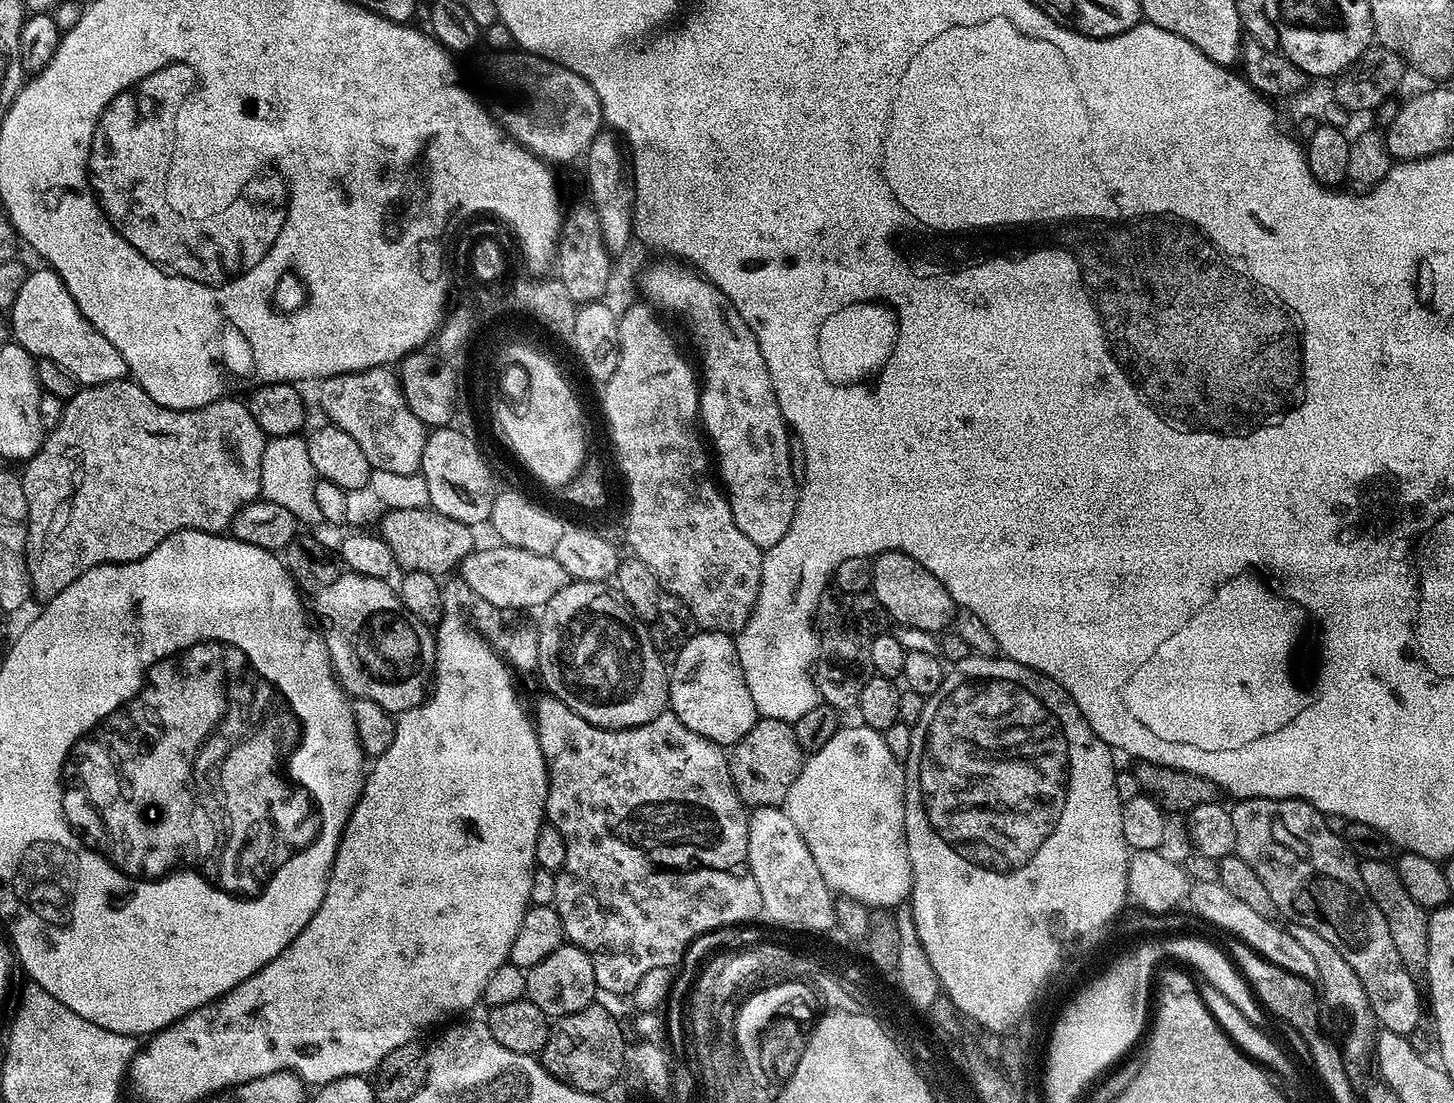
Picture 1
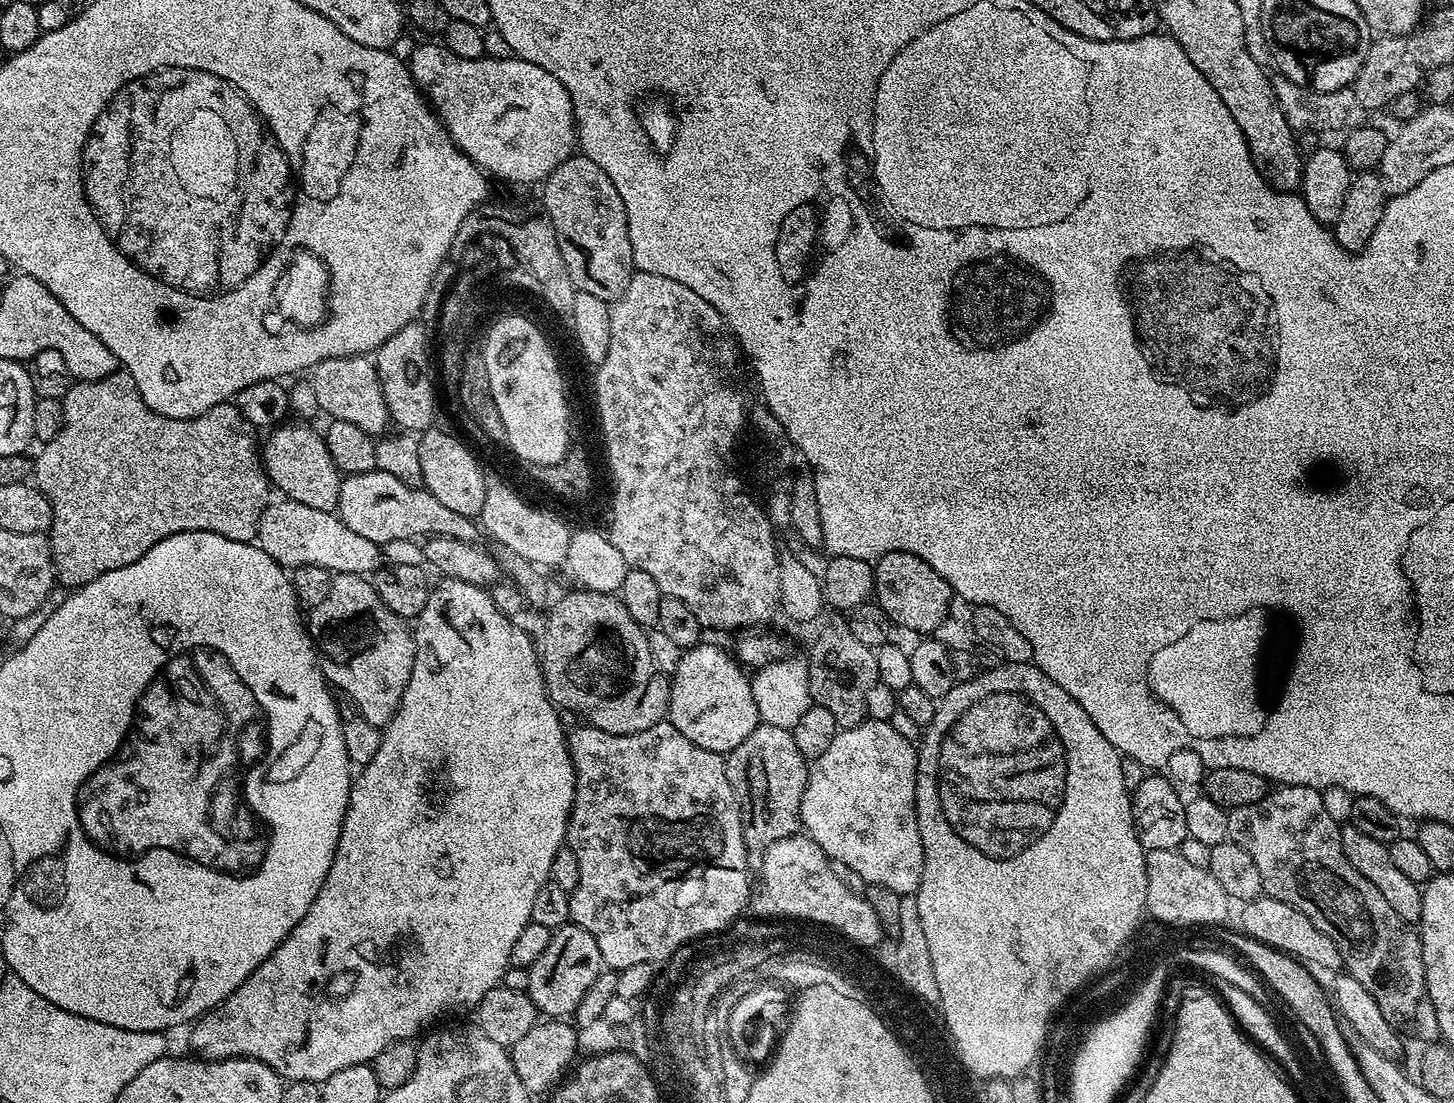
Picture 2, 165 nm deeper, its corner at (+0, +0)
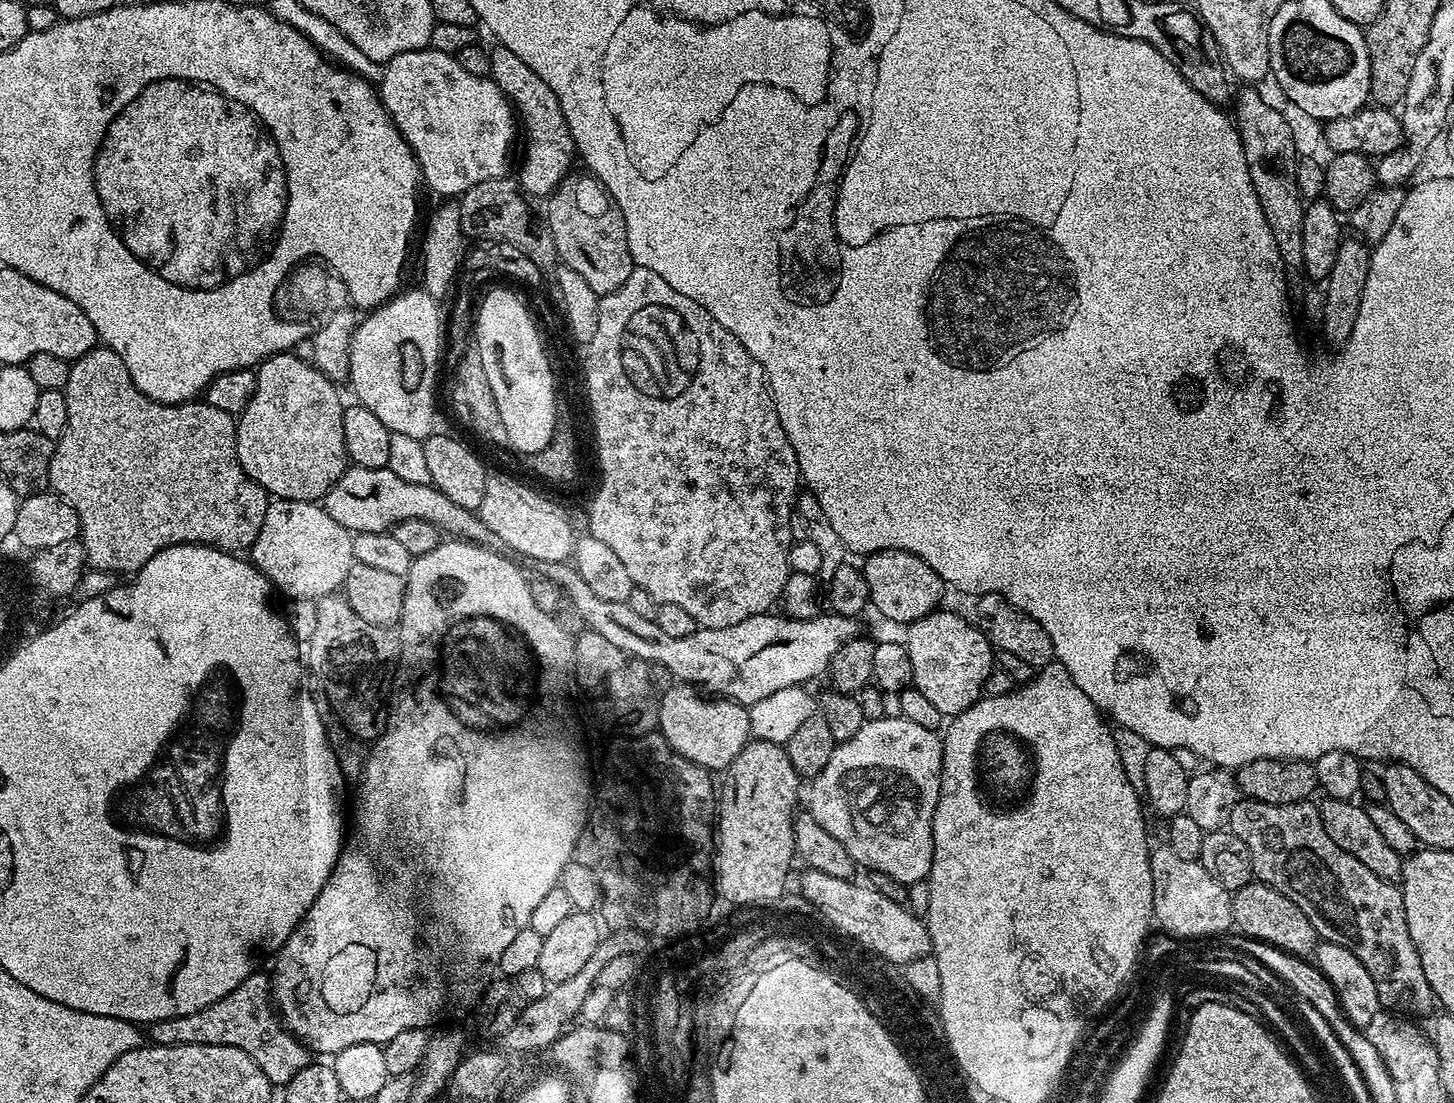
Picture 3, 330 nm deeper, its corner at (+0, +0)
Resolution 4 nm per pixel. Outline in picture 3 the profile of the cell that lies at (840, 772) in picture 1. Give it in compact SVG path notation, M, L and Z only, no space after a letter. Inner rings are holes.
M881 716L878 720L865 720L864 725L854 735L854 738L837 743L834 754L830 754L830 762L826 762L826 766L822 766L822 770L814 777L811 784L812 808L810 808L810 815L826 830L830 830L830 834L834 834L834 838L838 838L838 842L842 842L842 846L846 846L846 850L850 850L857 865L864 867L865 864L866 869L889 875L890 878L897 879L898 882L907 886L915 886L927 881L934 854L932 819L934 810L940 801L940 787L944 785L944 742L939 731L926 730L926 726L917 726L915 722L905 720L903 716L898 718Z

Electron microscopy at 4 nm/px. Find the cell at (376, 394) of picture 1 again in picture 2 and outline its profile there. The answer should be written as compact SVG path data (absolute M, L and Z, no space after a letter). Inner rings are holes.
M371 355L322 360L311 369L310 376L312 376L312 396L328 418L354 422L358 430L366 430L366 434L374 438L379 438L389 431L390 417L386 398L382 394L382 386L376 373L376 362Z

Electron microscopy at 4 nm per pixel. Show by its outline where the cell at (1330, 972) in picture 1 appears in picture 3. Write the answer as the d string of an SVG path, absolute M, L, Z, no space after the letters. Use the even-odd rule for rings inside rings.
M1253 882L1242 886L1237 892L1231 893L1233 918L1232 923L1243 935L1251 940L1260 940L1263 944L1273 944L1284 952L1291 952L1294 956L1308 958L1316 951L1318 937L1310 918L1286 898L1286 894L1278 894L1268 884Z

